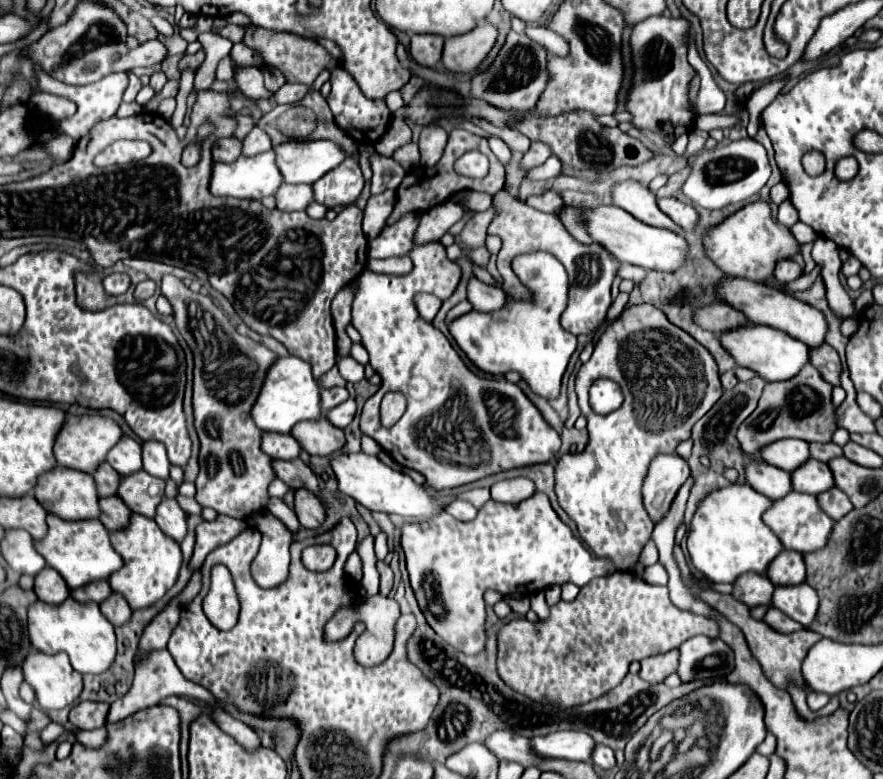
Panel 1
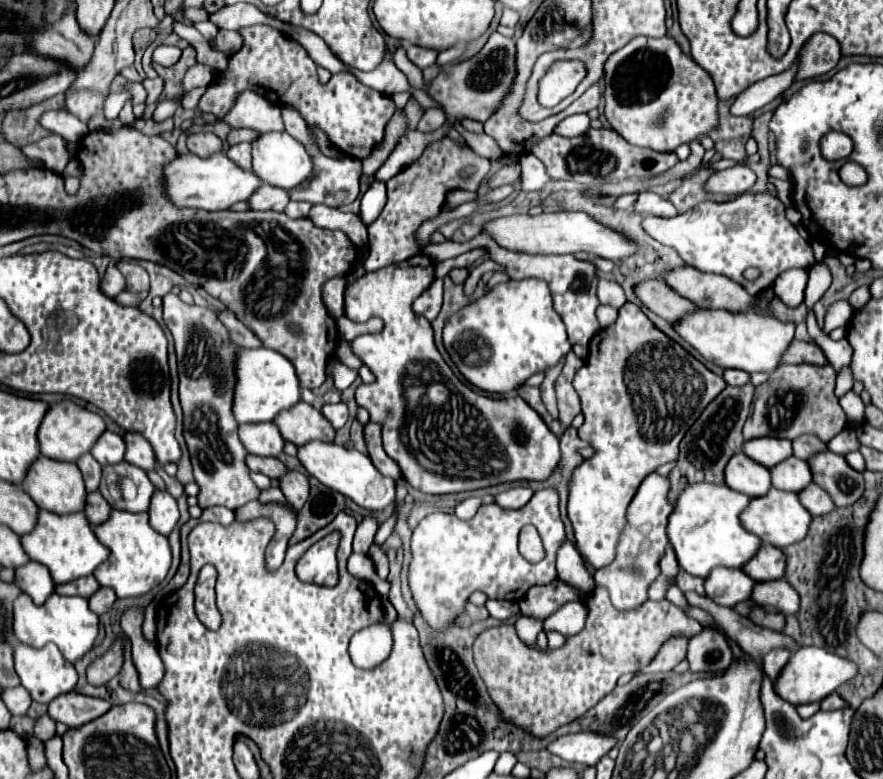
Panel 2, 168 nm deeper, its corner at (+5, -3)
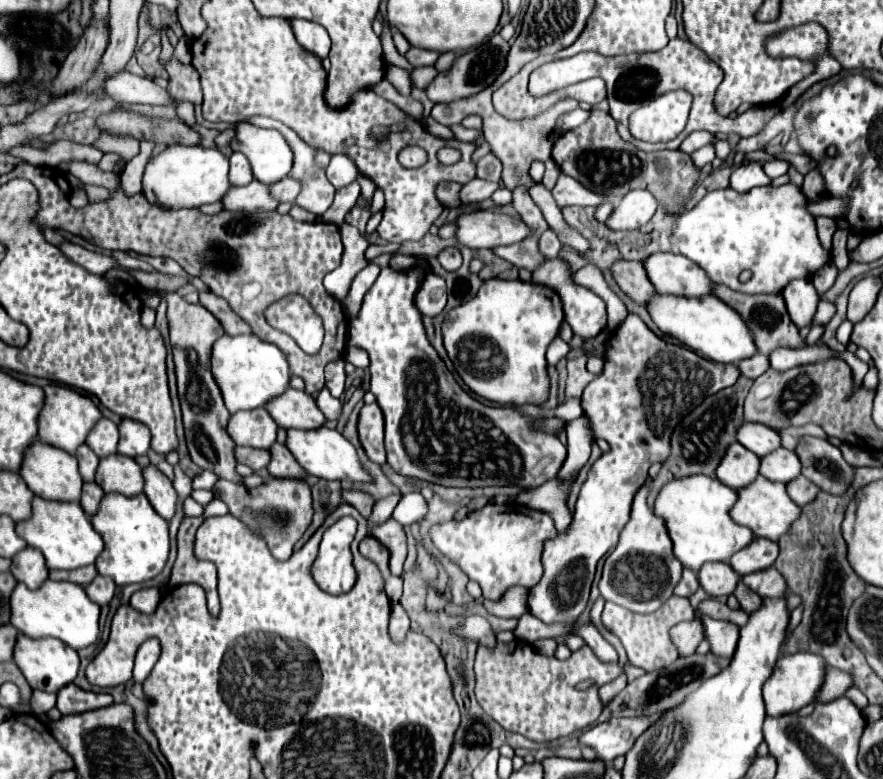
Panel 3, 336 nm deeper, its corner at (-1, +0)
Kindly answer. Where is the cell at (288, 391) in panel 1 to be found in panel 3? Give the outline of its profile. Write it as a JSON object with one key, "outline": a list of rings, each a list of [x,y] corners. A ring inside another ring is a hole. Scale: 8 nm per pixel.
{"outline":[[[224,334],[220,340],[216,340],[214,348],[212,348],[212,376],[216,376],[216,384],[220,384],[220,392],[224,396],[224,404],[230,414],[236,414],[238,410],[260,408],[288,388],[290,368],[286,356],[280,352],[278,346],[264,342],[254,334],[248,336]]]}

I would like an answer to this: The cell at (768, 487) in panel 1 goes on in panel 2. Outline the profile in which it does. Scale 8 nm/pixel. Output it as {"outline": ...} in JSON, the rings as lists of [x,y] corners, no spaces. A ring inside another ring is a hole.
{"outline":[[[736,453],[726,465],[726,485],[748,497],[764,497],[772,489],[770,469],[752,461],[744,453]]]}

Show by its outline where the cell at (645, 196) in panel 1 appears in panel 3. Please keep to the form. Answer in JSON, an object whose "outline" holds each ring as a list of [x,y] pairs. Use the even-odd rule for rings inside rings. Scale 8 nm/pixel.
{"outline":[[[790,184],[784,186],[758,186],[744,194],[724,188],[724,190],[712,190],[708,192],[694,208],[682,212],[674,222],[674,232],[670,236],[676,250],[704,268],[708,272],[712,282],[726,284],[732,290],[740,290],[746,294],[772,294],[782,292],[792,280],[804,278],[812,280],[814,274],[830,260],[830,252],[822,248],[814,216],[808,212],[808,198],[804,192]],[[742,270],[750,270],[752,278],[746,284],[738,282],[738,276]]]}

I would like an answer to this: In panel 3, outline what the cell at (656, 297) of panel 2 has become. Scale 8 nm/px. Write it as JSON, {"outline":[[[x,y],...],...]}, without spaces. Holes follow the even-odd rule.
{"outline":[[[618,260],[612,268],[612,278],[620,286],[620,290],[632,298],[638,304],[646,304],[654,294],[654,286],[646,276],[646,270],[640,262],[630,262],[630,260]]]}

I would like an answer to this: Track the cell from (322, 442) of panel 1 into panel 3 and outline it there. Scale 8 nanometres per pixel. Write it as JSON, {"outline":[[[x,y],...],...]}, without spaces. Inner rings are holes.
{"outline":[[[290,388],[288,392],[282,392],[276,400],[272,400],[272,404],[266,404],[264,408],[272,416],[272,420],[286,430],[288,428],[310,430],[310,428],[320,428],[324,424],[324,416],[316,408],[314,398],[302,390]]]}

